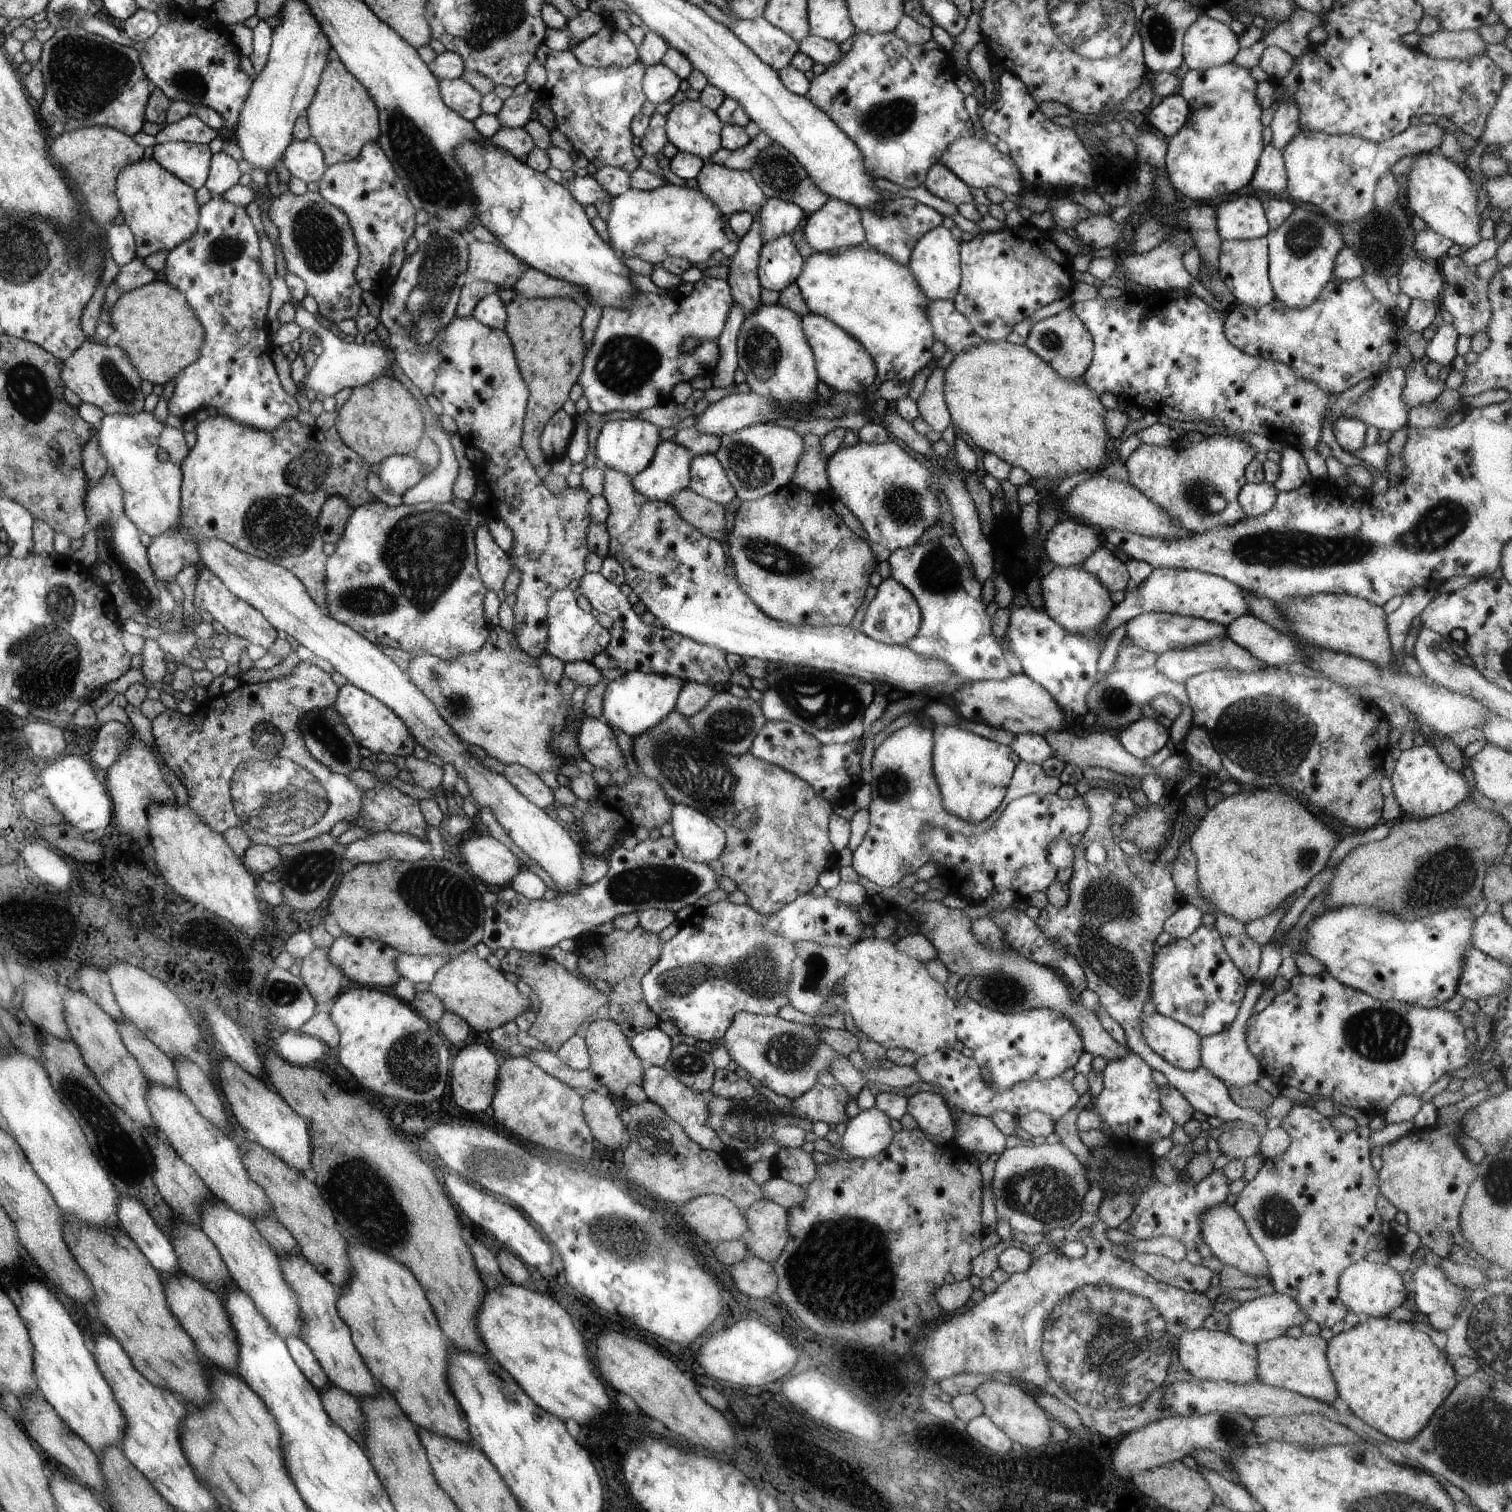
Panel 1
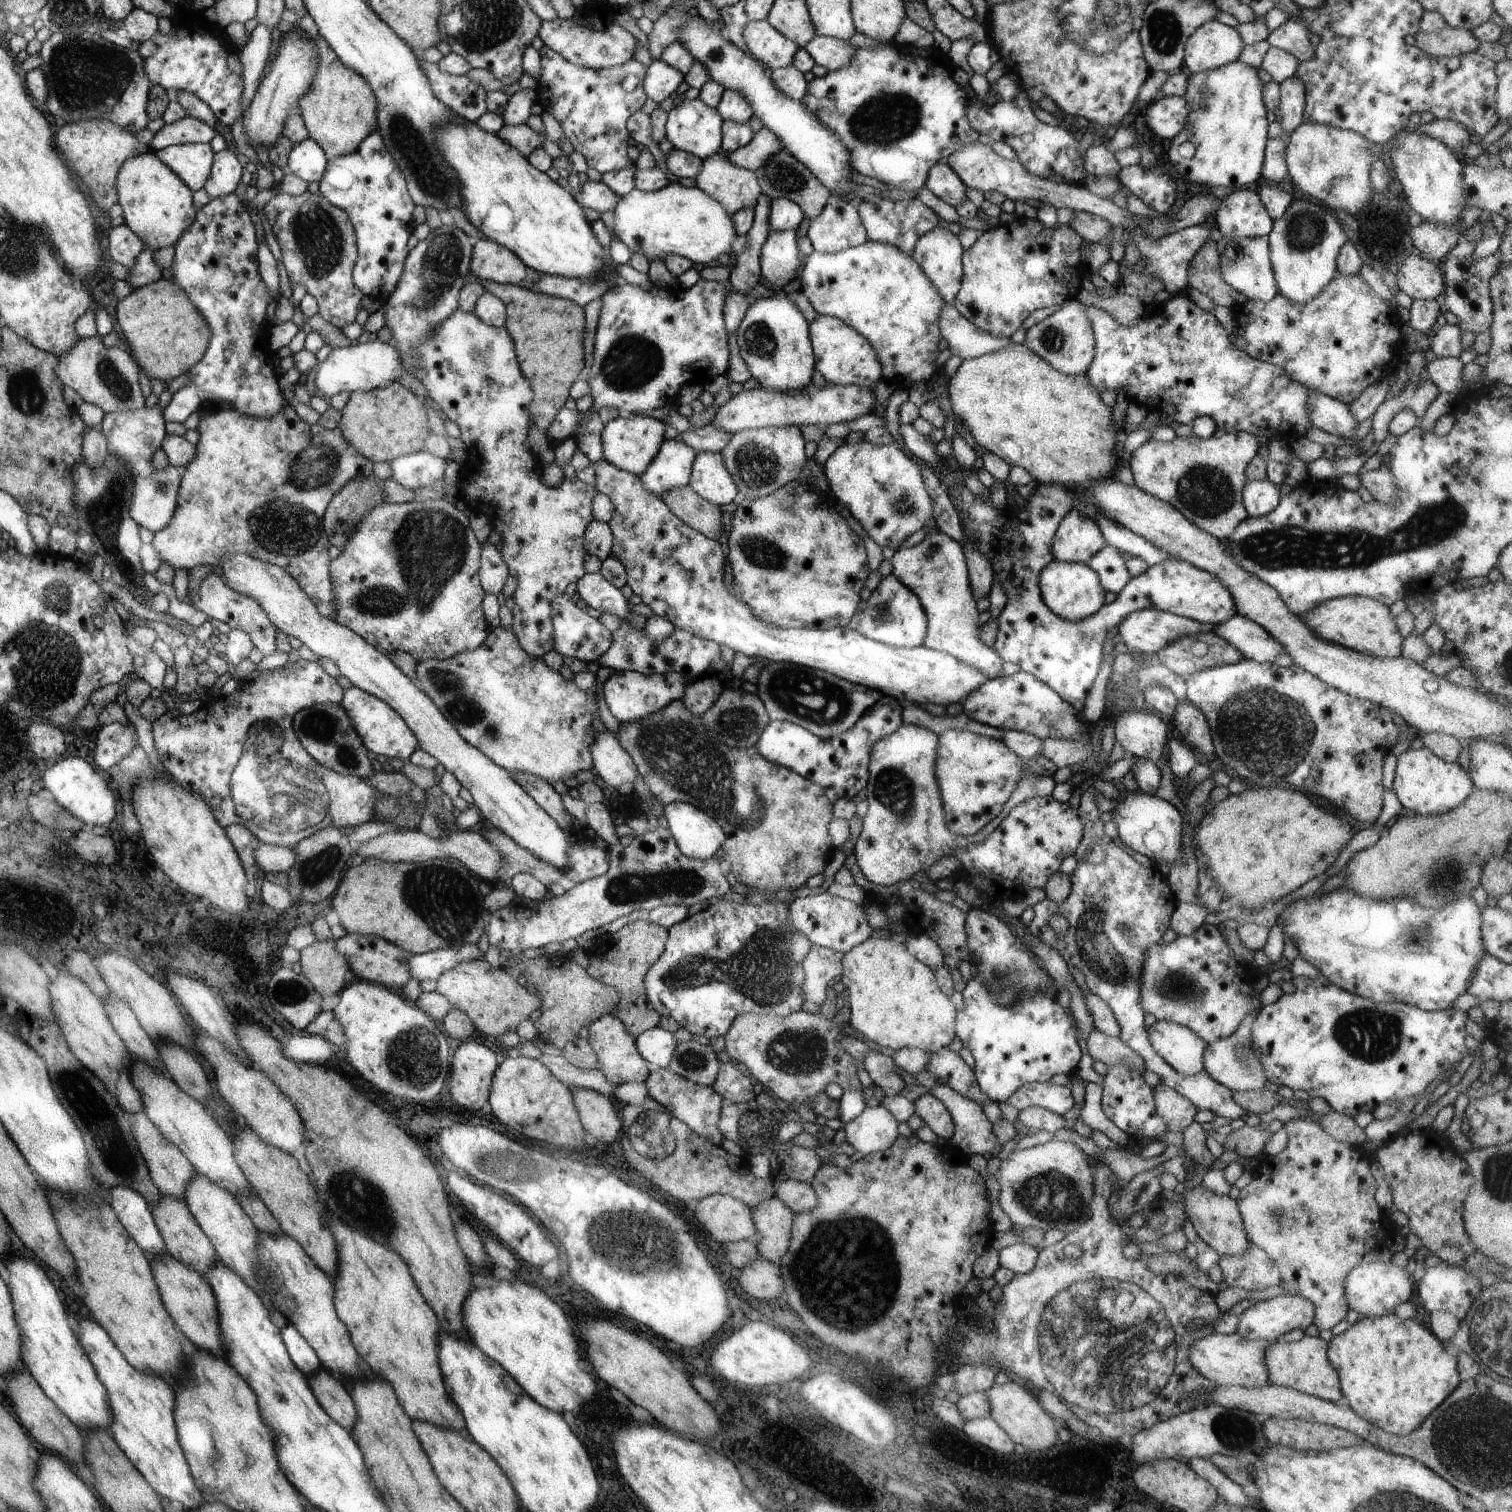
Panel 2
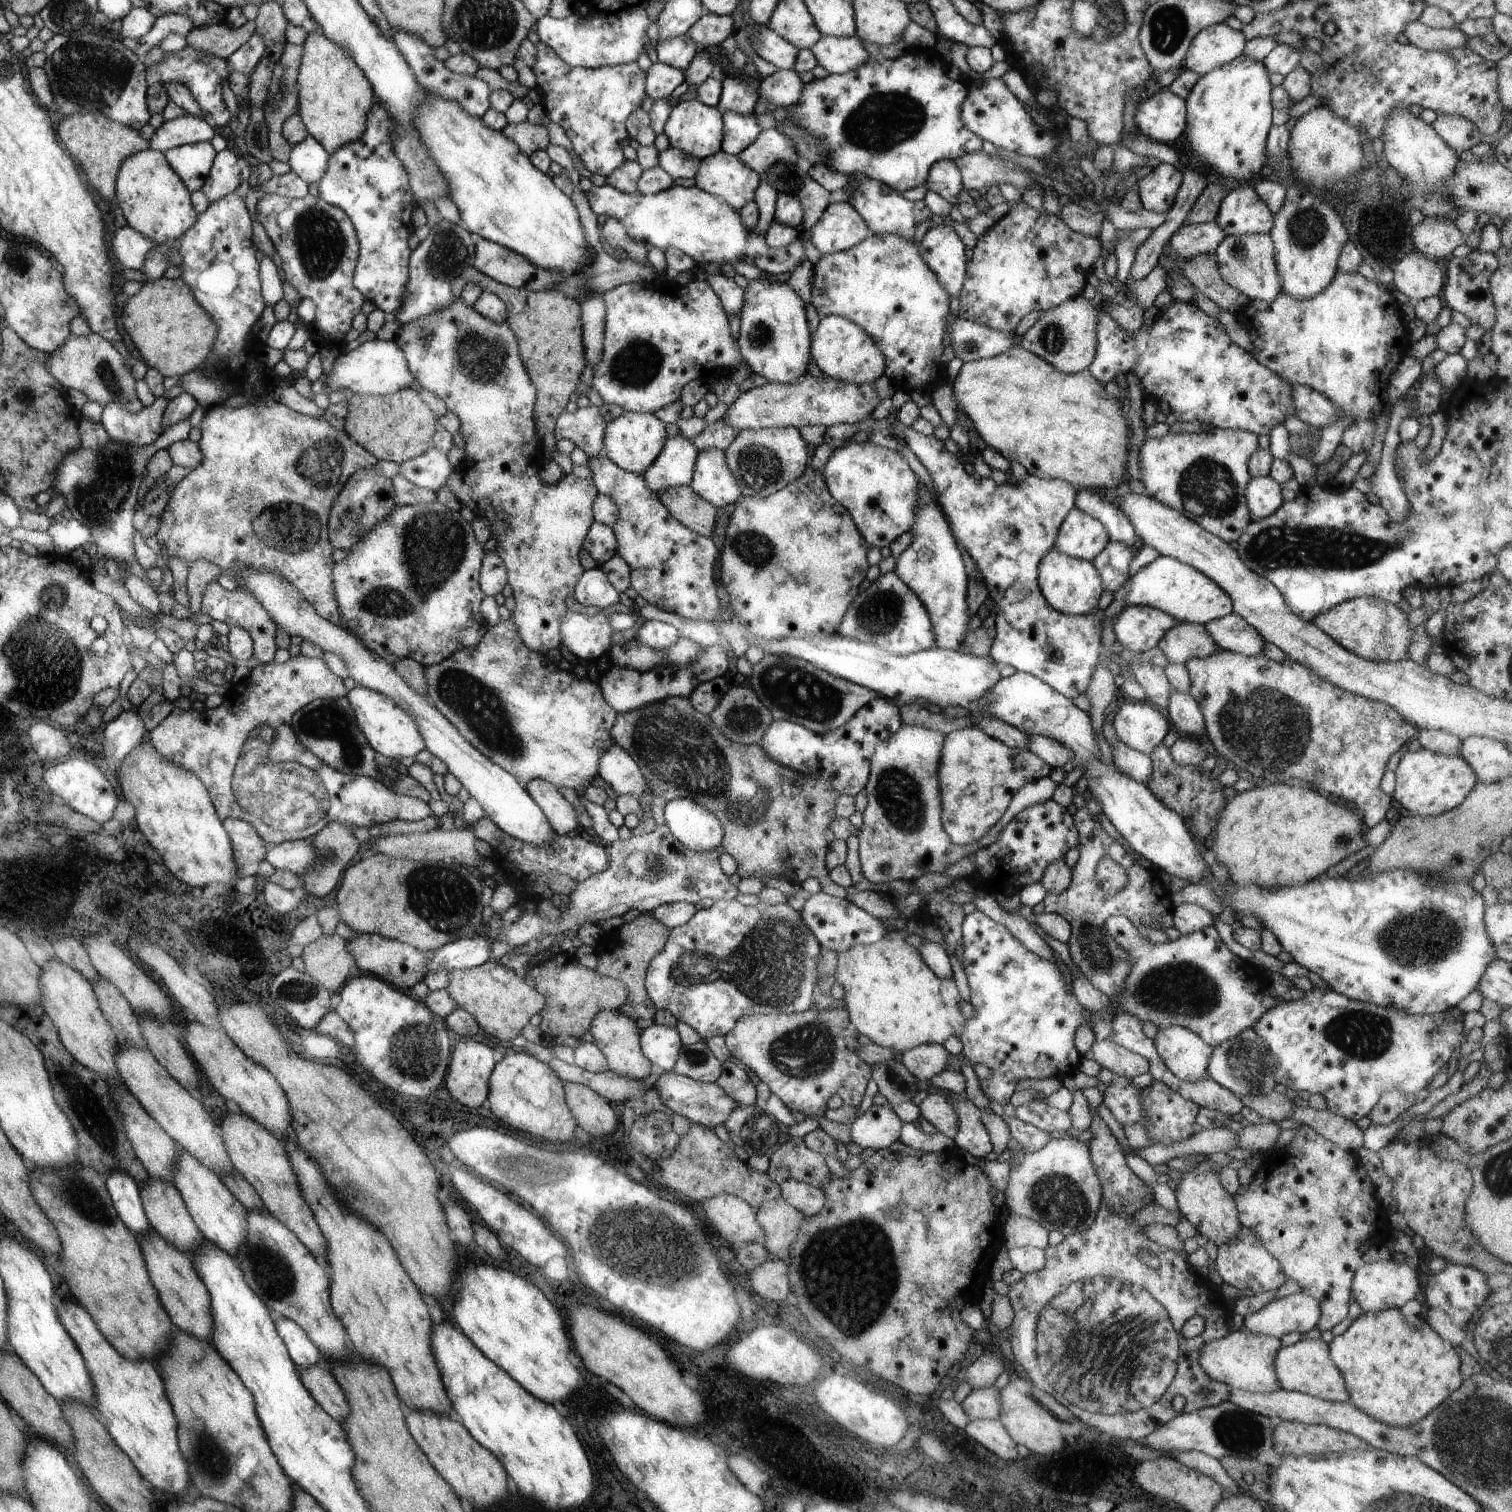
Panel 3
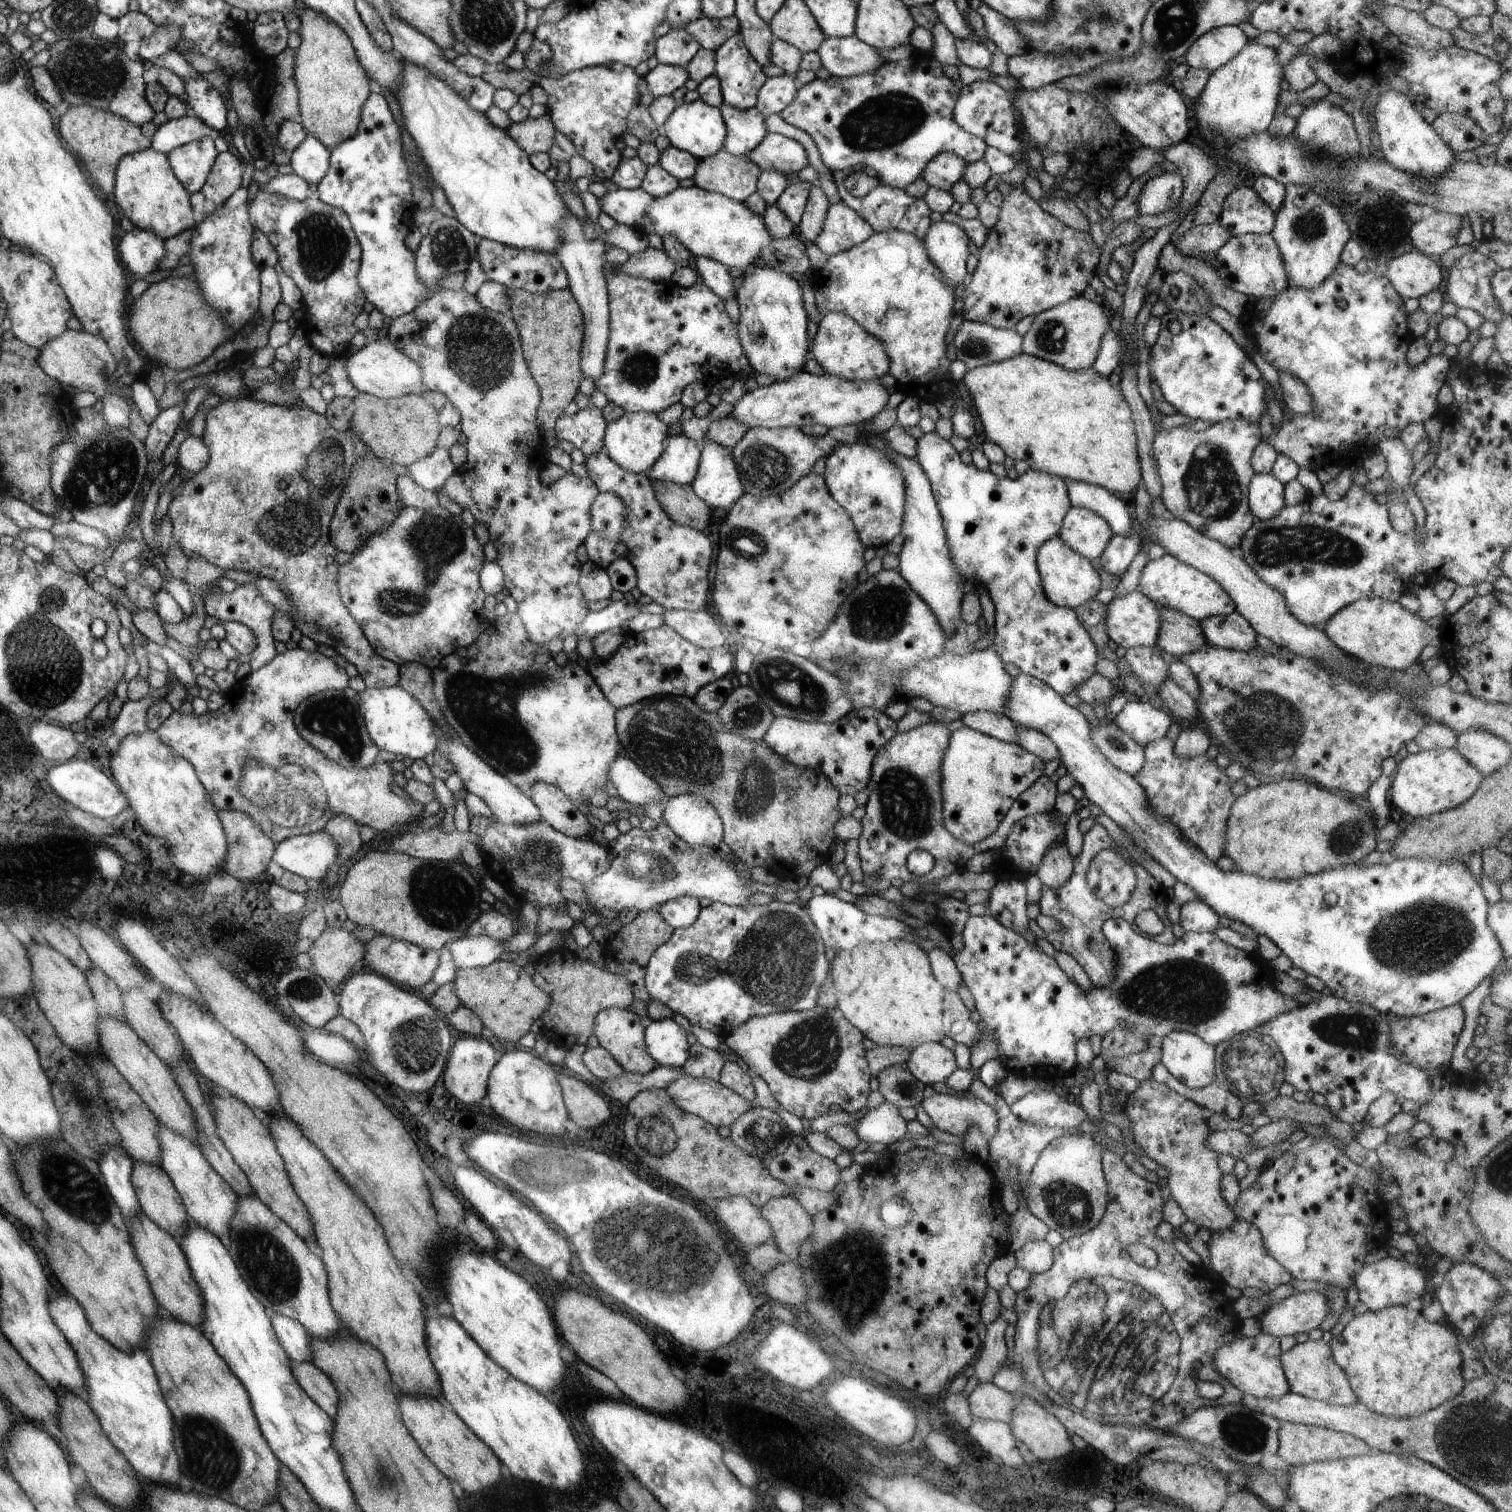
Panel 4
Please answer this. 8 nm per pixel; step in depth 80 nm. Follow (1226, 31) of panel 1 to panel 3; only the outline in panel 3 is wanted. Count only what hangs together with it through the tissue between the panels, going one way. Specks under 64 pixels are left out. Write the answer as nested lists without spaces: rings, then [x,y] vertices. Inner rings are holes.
[[[1224,23],[1208,26],[1200,30],[1188,48],[1182,63],[1182,68],[1196,72],[1198,75],[1204,75],[1216,68],[1225,66],[1244,53],[1247,41],[1241,31],[1233,30]]]

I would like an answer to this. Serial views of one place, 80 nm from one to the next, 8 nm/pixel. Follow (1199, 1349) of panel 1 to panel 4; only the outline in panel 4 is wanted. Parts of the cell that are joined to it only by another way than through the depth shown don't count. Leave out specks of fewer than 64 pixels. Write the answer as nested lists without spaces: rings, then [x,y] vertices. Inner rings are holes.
[[[1260,1333],[1253,1337],[1240,1334],[1231,1343],[1224,1343],[1213,1354],[1213,1365],[1217,1373],[1226,1377],[1244,1395],[1259,1399],[1279,1399],[1291,1392],[1283,1366],[1280,1338],[1270,1333]]]

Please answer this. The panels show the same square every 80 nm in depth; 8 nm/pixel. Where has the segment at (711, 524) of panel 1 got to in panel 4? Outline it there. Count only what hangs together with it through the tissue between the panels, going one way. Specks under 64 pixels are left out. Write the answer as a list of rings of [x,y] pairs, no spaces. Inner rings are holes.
[[[652,480],[655,497],[674,522],[704,530],[711,522],[712,508],[703,501],[690,485]]]

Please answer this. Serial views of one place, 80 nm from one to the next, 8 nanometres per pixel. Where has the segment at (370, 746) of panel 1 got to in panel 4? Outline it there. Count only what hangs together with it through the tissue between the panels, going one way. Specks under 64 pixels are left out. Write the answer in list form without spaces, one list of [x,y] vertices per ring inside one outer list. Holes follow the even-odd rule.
[[[399,684],[381,689],[366,688],[359,695],[359,709],[364,726],[379,750],[392,752],[396,756],[402,754],[413,760],[423,759],[426,754],[436,751],[436,745],[439,745],[437,726],[415,695],[411,695]]]

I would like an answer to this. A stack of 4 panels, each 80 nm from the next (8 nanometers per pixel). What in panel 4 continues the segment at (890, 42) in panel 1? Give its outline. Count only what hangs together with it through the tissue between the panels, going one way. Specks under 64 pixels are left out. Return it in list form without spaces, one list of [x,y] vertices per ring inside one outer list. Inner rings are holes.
[[[915,53],[907,59],[901,59],[896,62],[888,61],[882,65],[875,73],[868,73],[867,75],[860,75],[857,77],[837,78],[831,76],[827,80],[815,79],[809,84],[800,85],[794,101],[782,110],[780,114],[788,124],[803,130],[808,133],[812,140],[816,143],[818,151],[822,156],[822,162],[830,170],[830,172],[842,172],[842,170],[854,170],[856,165],[869,166],[870,170],[875,173],[880,183],[893,186],[896,189],[905,189],[909,184],[912,184],[918,177],[921,176],[924,167],[930,162],[937,154],[951,152],[963,158],[967,163],[980,161],[984,154],[986,154],[987,144],[977,136],[970,134],[967,130],[960,128],[958,123],[954,120],[954,105],[959,97],[961,84],[954,82],[944,75],[942,71],[943,64],[931,54]]]

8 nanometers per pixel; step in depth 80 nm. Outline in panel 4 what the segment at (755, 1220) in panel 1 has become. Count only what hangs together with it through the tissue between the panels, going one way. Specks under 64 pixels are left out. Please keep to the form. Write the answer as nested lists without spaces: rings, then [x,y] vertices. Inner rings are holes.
[[[788,1195],[785,1197],[771,1198],[761,1209],[762,1216],[772,1225],[773,1238],[785,1256],[785,1260],[798,1260],[802,1243],[813,1231],[813,1215],[796,1197]]]

